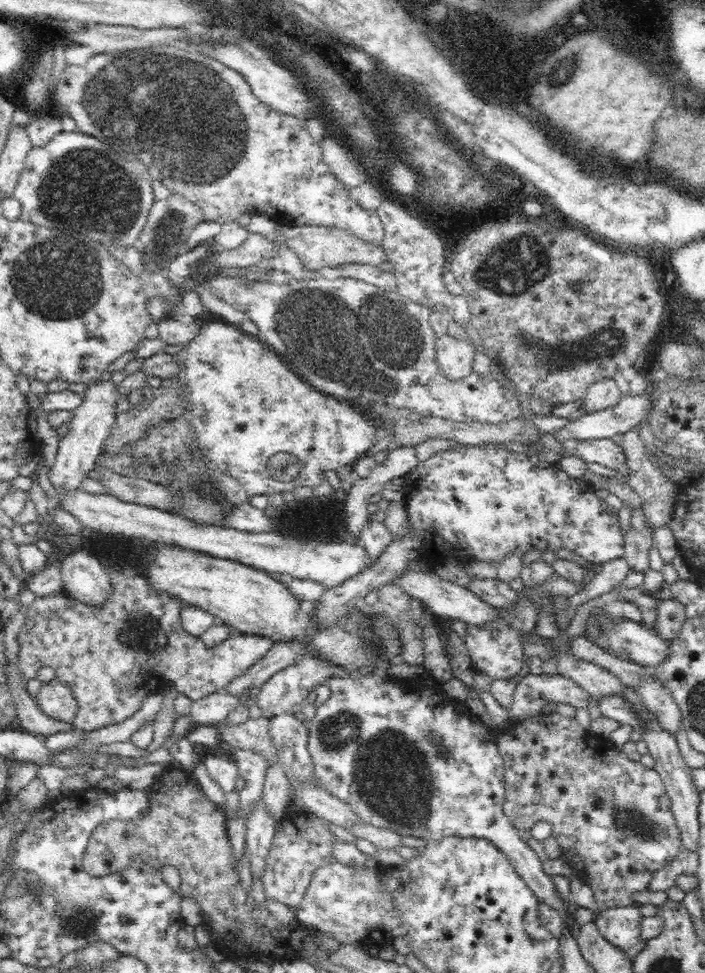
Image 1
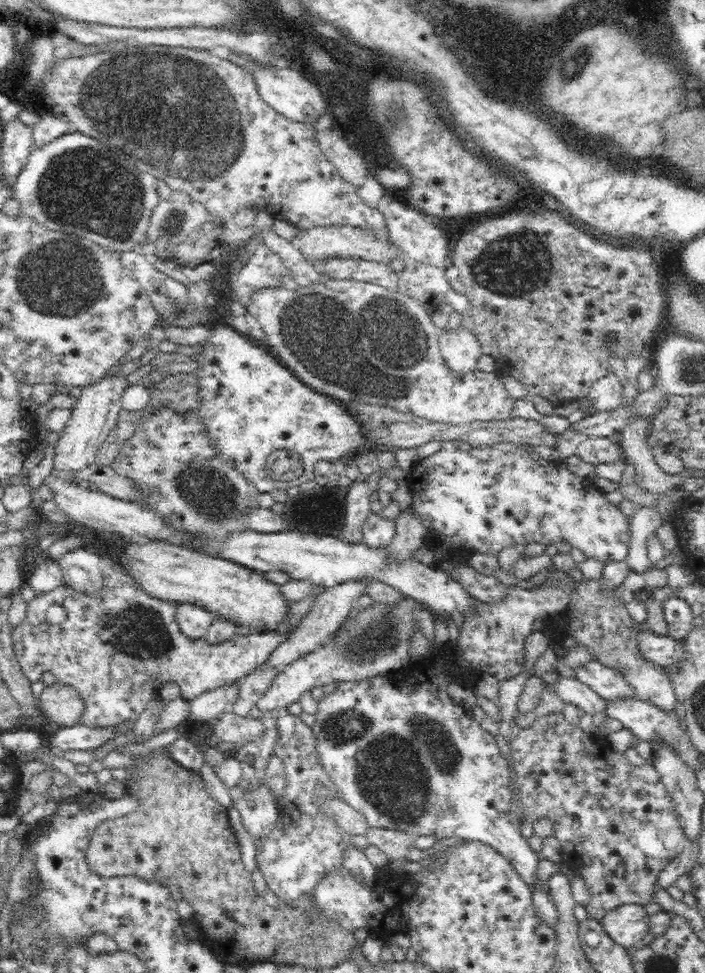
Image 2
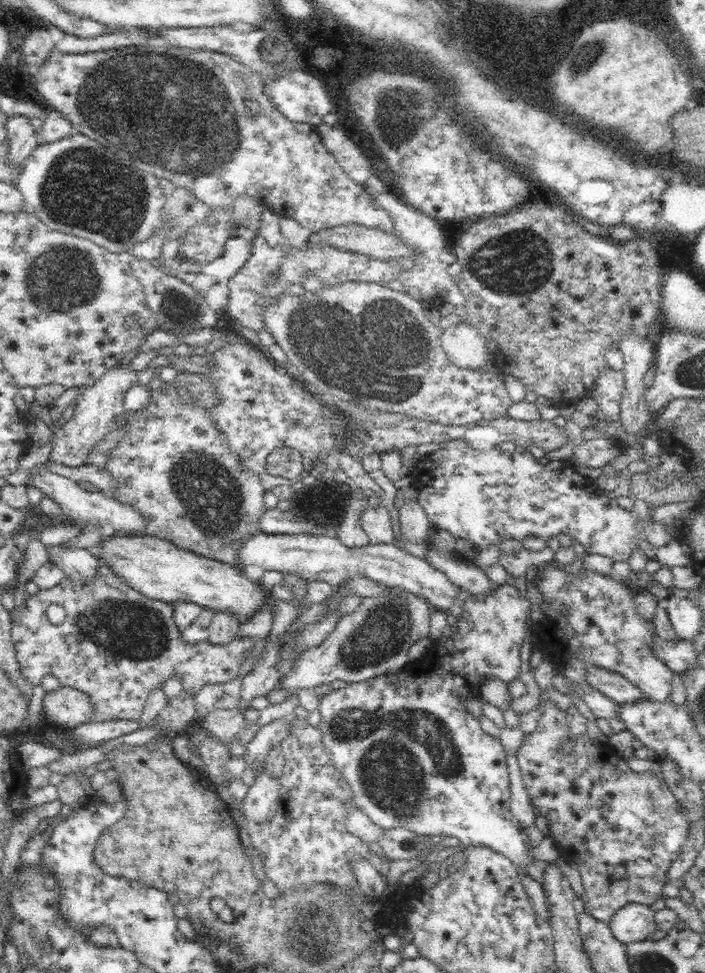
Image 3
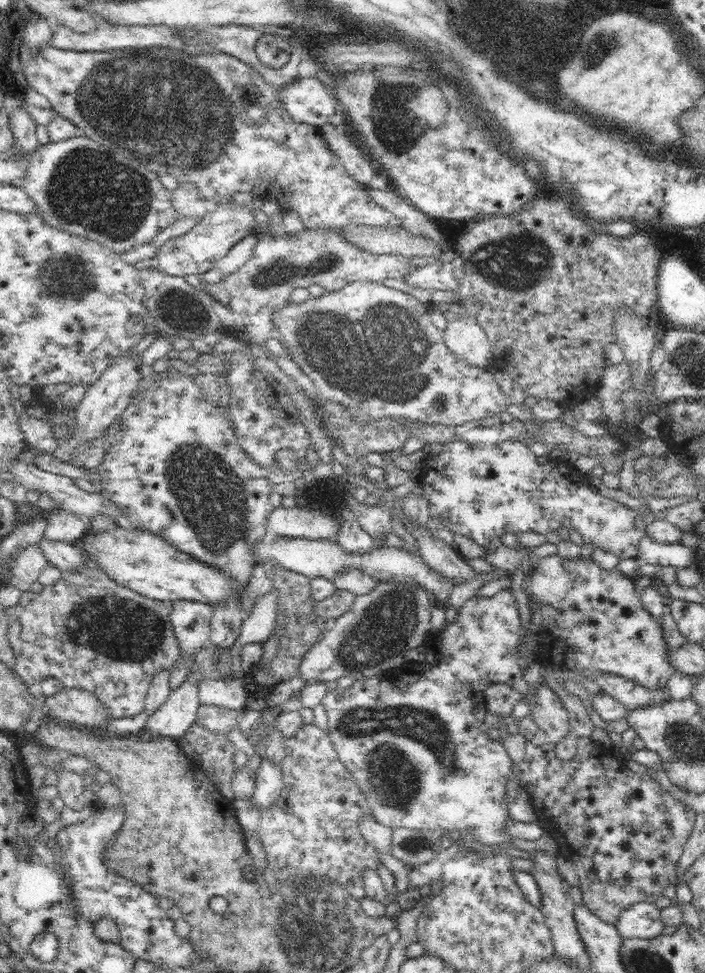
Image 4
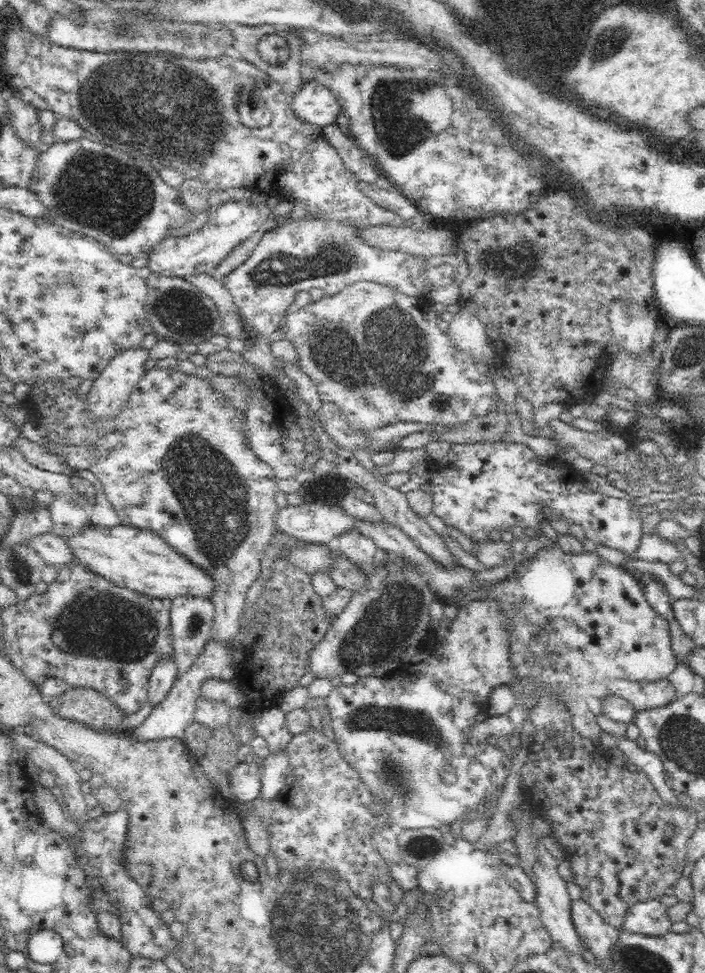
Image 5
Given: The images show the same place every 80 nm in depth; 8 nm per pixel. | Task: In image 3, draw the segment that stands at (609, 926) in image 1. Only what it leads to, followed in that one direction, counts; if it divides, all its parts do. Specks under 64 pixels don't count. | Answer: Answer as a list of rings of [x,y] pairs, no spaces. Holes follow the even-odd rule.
[[[632,903],[620,908],[610,923],[616,938],[623,943],[645,941],[659,929],[655,915],[650,905]]]

